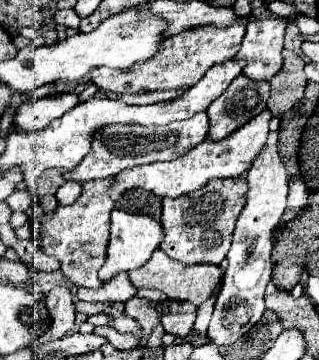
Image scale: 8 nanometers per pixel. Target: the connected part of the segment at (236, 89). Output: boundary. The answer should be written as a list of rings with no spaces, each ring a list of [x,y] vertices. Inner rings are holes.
[[[245,75],[231,81],[227,91],[219,95],[209,107],[209,141],[221,141],[259,115],[269,97],[269,83],[253,83]]]

